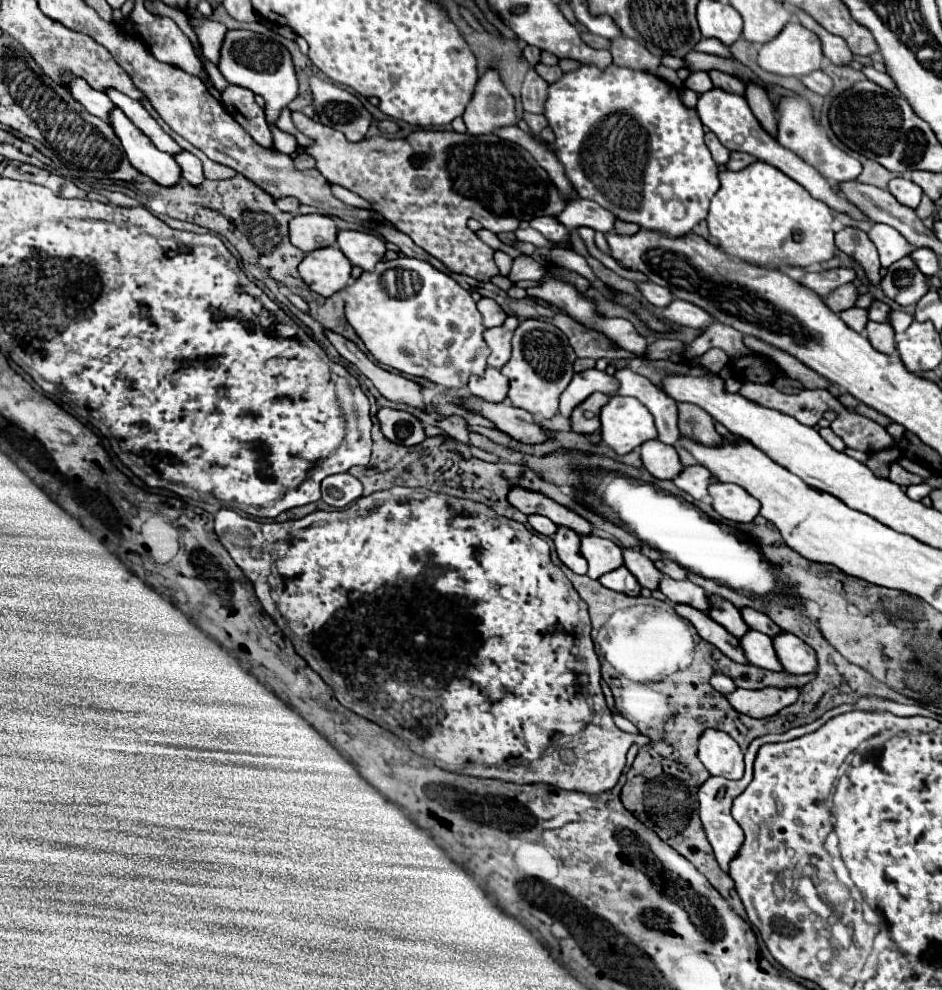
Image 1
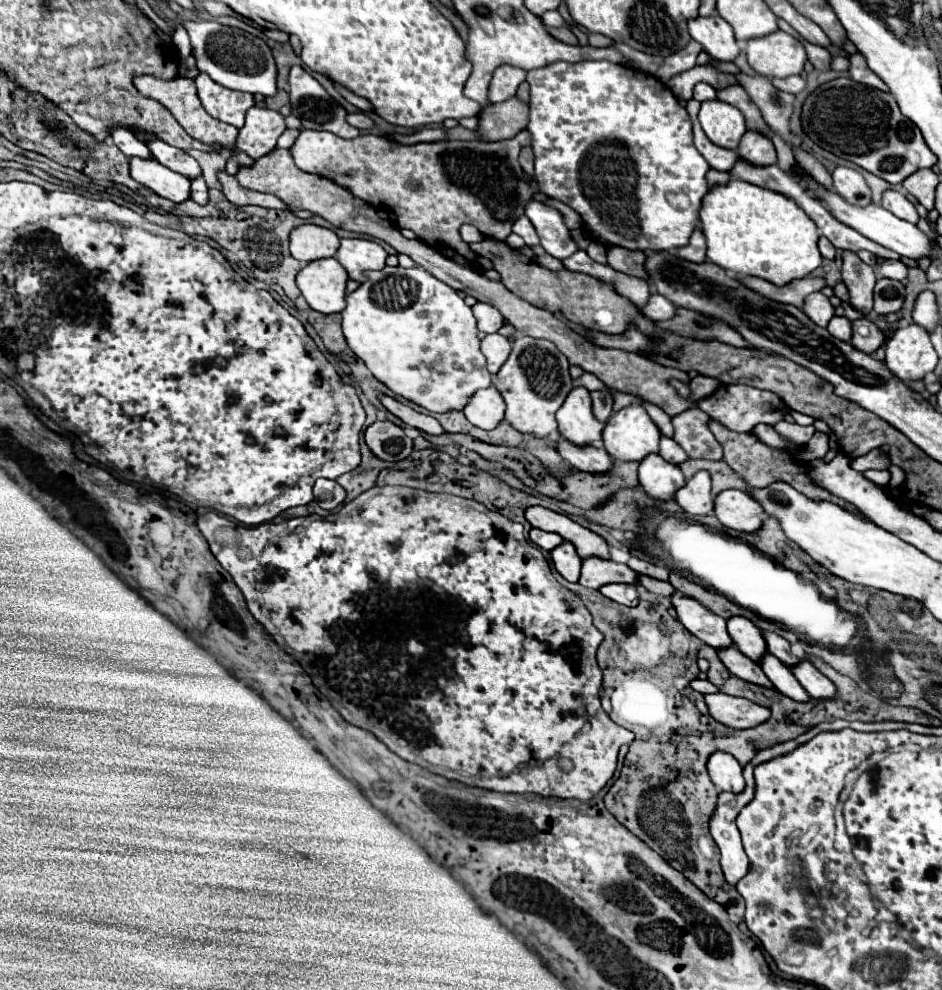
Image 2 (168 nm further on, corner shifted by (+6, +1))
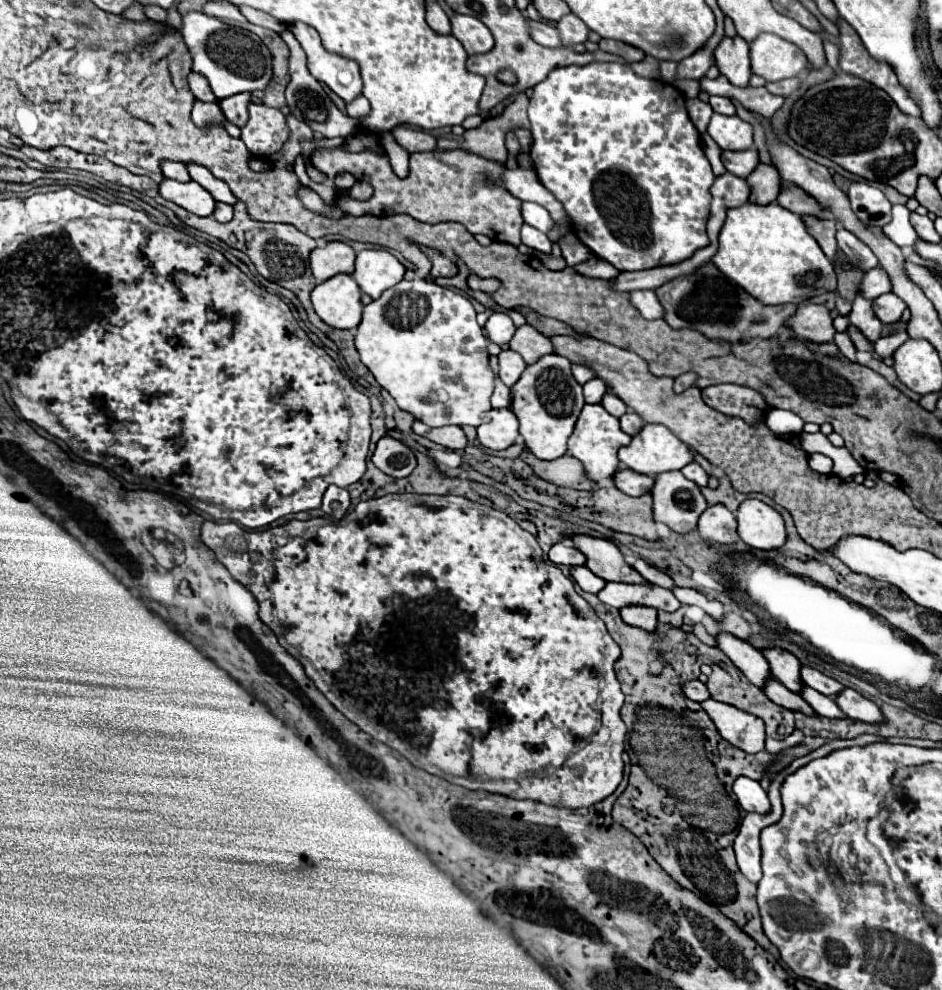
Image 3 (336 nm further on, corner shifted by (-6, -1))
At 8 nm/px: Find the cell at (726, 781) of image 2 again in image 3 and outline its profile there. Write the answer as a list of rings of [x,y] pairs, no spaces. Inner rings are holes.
[[[737,778],[733,784],[733,792],[737,796],[737,802],[743,810],[747,812],[757,812],[757,814],[767,814],[767,810],[771,810],[767,792],[761,788],[759,782],[751,780],[751,778]]]

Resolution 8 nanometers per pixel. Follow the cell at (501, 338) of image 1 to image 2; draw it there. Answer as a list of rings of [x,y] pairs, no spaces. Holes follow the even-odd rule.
[[[487,334],[481,340],[481,352],[487,358],[487,370],[491,374],[495,374],[505,364],[505,360],[511,352],[511,342],[501,334]]]

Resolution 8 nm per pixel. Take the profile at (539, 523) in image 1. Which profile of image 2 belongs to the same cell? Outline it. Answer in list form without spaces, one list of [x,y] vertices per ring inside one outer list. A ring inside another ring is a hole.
[[[531,528],[529,538],[531,538],[531,542],[535,542],[535,544],[537,544],[539,548],[543,548],[543,550],[551,550],[551,548],[555,548],[555,546],[559,546],[559,544],[563,542],[563,538],[561,538],[559,534],[543,532],[543,530],[539,530],[539,528]]]

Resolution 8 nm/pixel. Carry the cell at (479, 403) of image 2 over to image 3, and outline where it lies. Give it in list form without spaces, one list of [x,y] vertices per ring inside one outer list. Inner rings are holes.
[[[509,408],[491,410],[489,422],[477,428],[477,438],[483,448],[489,450],[505,450],[513,446],[519,438],[519,422]]]

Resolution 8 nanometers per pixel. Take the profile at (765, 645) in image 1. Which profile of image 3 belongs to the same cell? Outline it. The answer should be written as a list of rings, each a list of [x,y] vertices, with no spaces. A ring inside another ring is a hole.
[[[803,686],[801,696],[805,698],[805,702],[809,702],[813,706],[813,710],[817,714],[821,714],[825,718],[839,718],[839,720],[847,718],[843,714],[843,710],[839,710],[839,706],[837,706],[837,702],[833,698],[827,698],[825,694],[819,694],[817,690],[809,690],[809,686]]]

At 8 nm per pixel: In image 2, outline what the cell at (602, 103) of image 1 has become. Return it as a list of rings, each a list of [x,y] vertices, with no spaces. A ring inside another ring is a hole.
[[[599,60],[599,62],[553,62],[547,64],[543,68],[537,70],[529,70],[527,72],[527,82],[531,84],[531,102],[529,102],[529,124],[527,130],[533,134],[533,142],[531,148],[535,152],[535,180],[539,184],[539,192],[547,194],[549,198],[561,200],[567,206],[571,206],[575,212],[581,214],[583,218],[583,228],[587,232],[591,232],[589,236],[593,240],[599,240],[603,244],[619,244],[631,250],[643,250],[643,252],[657,252],[657,250],[671,250],[671,248],[679,248],[689,244],[689,238],[695,230],[695,226],[699,224],[699,206],[701,206],[701,198],[707,194],[707,172],[709,172],[709,164],[705,162],[705,158],[699,154],[699,150],[693,144],[693,128],[691,128],[691,120],[687,110],[677,102],[677,98],[673,96],[673,92],[655,76],[623,66],[623,64],[613,64],[607,60]],[[673,192],[683,192],[689,196],[691,204],[687,210],[675,208],[667,202],[667,194]]]

